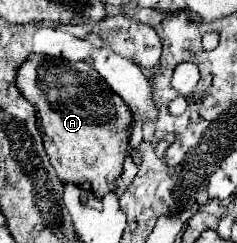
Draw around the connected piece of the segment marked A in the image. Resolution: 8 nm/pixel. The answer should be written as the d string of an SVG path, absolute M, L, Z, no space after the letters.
M33 54L17 70L17 88L35 106L43 146L59 180L75 186L89 182L97 198L115 194L123 164L133 156L129 146L133 116L121 96L97 76L97 70L87 62L51 60Z

